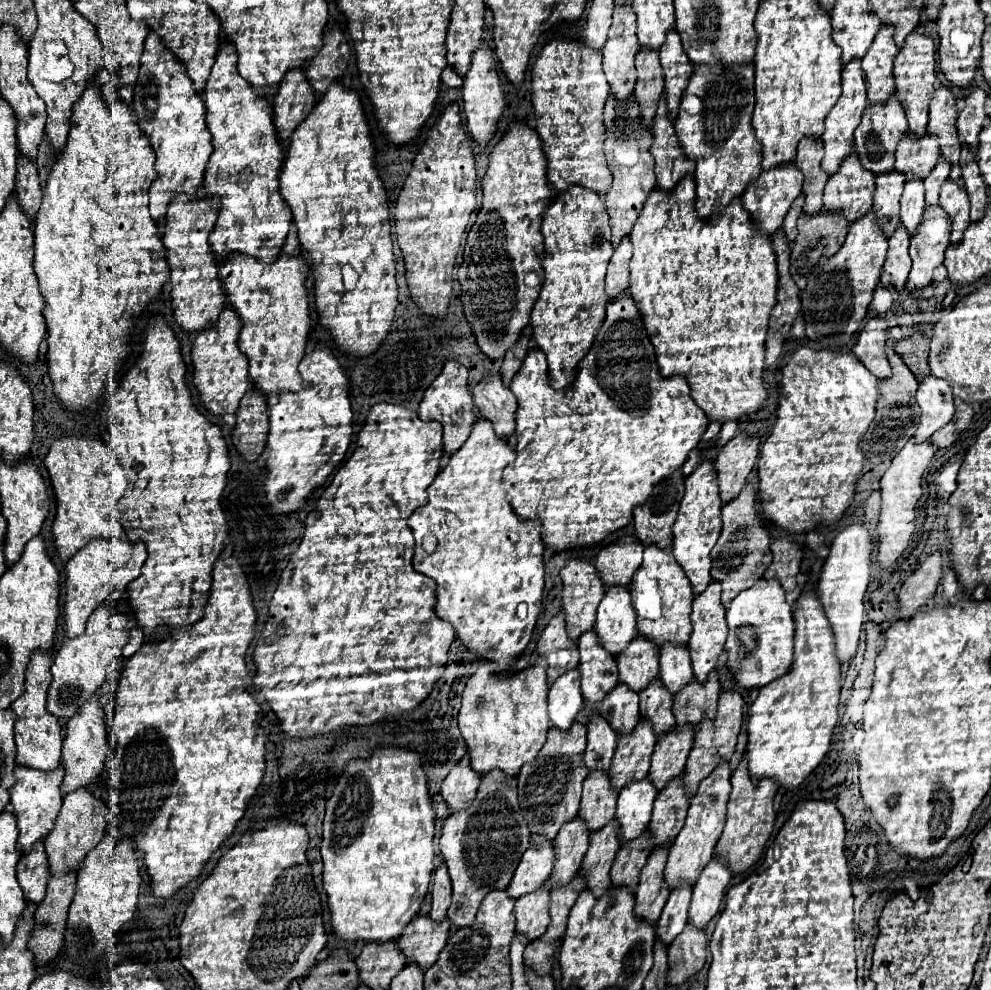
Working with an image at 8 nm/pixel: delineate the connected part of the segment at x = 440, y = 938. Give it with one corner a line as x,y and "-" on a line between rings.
428,915
416,917
406,927
404,935
398,941
398,947
406,957
406,963
416,963
422,971
434,965
438,953
446,945
448,931
450,931
448,919
444,919
444,923
432,923

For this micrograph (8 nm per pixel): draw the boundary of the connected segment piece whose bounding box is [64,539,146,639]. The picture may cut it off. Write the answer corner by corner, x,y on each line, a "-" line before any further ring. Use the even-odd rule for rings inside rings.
94,539
84,549
80,549
66,563
66,599
64,599
64,631
68,639
84,633
90,613
106,601
106,597
118,590
123,592
132,579
138,579
140,569
146,561
144,543
130,543
128,539
110,541

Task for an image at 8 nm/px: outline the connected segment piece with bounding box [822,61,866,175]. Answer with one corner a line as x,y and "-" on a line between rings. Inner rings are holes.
850,61
842,71
842,95
840,95
838,103
832,107
832,111
828,113
826,131
822,135
824,149
826,149
826,155
822,159
822,169
828,175
834,175
840,169
842,161
854,151
854,131
860,125
864,109
866,109
866,85
864,85
864,79
862,79
860,61

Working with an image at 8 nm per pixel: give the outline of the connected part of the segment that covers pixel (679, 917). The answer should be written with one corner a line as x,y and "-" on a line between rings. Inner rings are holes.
680,885
670,893
670,899
656,923
656,939
664,945
670,945
688,923
688,907
690,907
692,889
688,885

